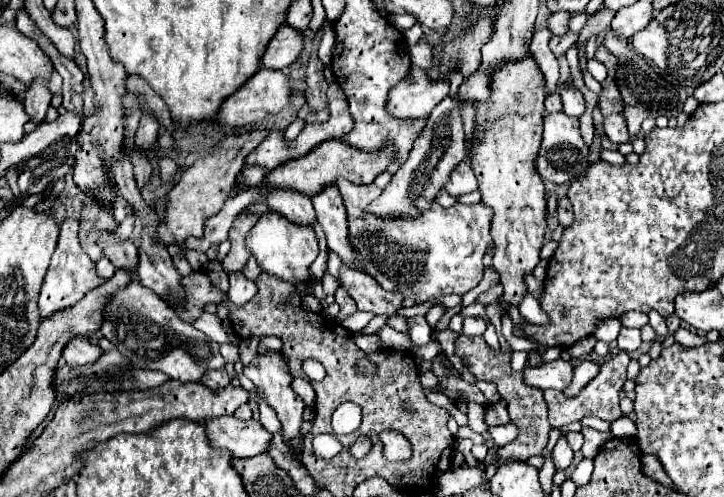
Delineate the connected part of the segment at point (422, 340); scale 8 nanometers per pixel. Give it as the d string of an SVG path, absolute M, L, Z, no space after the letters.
M425 315L411 317L411 319L409 319L409 327L411 327L411 341L413 341L413 345L423 347L423 345L431 343L431 333L433 333L433 329L431 329L431 325L427 323Z

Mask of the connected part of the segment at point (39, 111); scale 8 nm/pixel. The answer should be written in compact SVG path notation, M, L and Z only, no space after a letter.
M37 79L31 85L27 85L23 105L25 105L27 115L31 117L33 123L37 123L37 125L45 123L45 115L47 115L47 107L51 103L51 97L53 95L51 95L45 79Z

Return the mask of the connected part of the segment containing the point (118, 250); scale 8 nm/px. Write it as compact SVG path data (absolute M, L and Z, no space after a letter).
M103 233L99 235L99 245L103 247L105 257L117 267L117 269L127 269L131 273L137 271L137 247L131 239L127 241L117 241L115 233Z

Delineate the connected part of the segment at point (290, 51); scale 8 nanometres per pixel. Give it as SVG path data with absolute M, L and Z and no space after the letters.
M283 25L279 33L271 39L263 55L263 65L271 69L289 67L299 59L301 51L303 51L303 33L297 29L291 29L289 25Z

